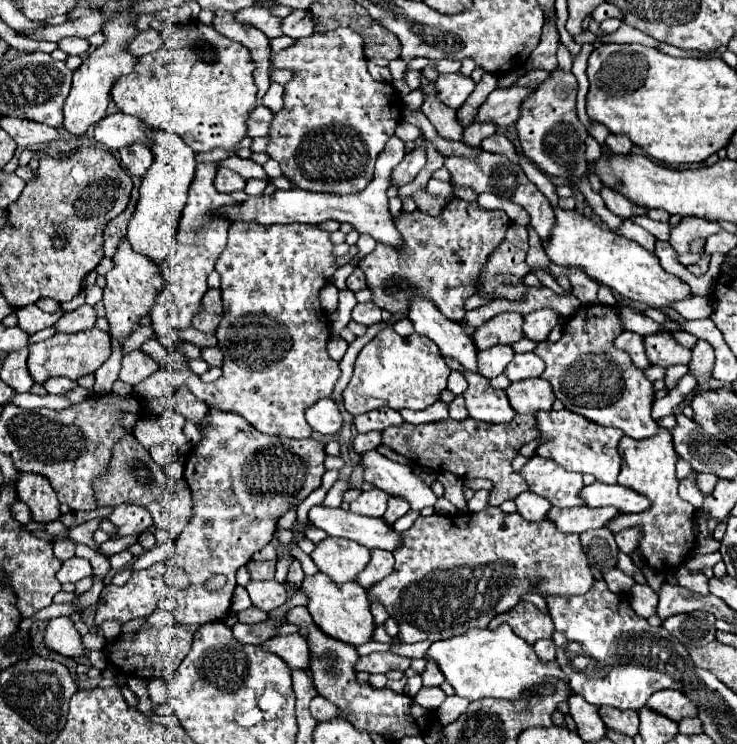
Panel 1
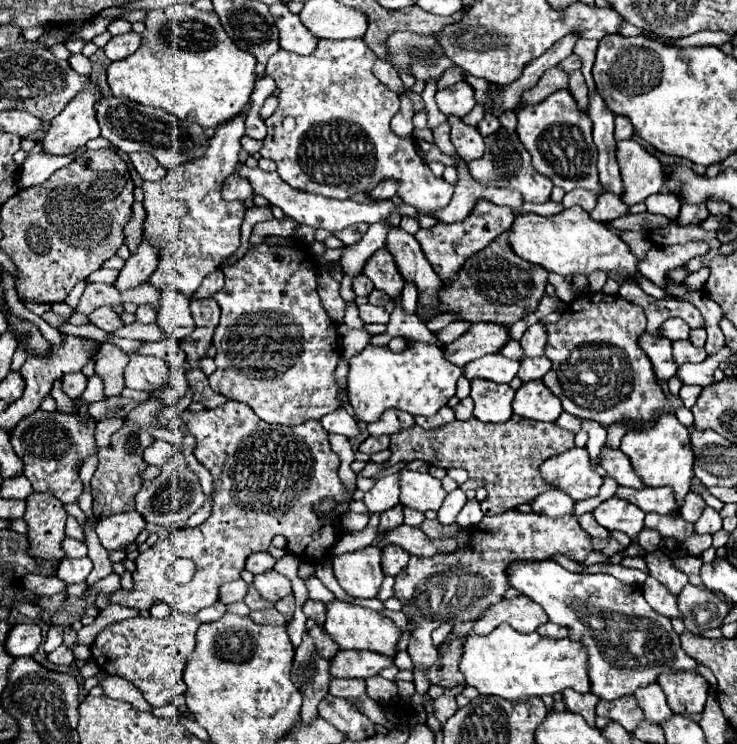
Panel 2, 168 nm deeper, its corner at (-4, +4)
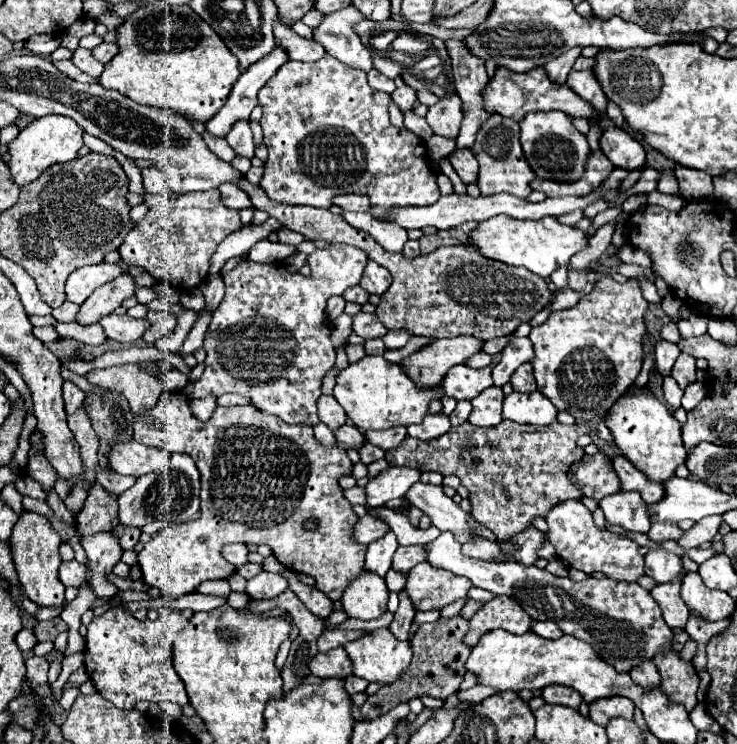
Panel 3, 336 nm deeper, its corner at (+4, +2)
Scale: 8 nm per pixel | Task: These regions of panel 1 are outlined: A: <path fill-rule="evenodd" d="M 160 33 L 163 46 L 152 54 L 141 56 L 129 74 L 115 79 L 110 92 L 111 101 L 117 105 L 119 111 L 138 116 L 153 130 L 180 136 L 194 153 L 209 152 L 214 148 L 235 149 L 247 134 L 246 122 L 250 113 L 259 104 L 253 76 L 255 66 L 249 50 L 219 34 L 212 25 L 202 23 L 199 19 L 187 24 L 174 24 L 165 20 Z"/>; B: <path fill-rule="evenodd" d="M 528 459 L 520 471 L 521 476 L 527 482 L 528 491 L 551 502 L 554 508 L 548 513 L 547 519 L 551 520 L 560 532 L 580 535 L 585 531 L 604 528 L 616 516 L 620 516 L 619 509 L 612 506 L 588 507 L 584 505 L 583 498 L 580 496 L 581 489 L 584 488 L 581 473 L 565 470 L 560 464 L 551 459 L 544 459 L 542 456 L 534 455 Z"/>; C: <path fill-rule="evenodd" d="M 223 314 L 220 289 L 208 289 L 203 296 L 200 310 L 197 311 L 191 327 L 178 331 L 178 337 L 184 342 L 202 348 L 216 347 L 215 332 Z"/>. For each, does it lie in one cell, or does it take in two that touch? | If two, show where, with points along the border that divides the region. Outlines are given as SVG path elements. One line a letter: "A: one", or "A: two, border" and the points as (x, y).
A: one
B: two, border (584, 505), (565, 508), (554, 507)
C: two, border (191, 327), (195, 327), (205, 334), (214, 335)

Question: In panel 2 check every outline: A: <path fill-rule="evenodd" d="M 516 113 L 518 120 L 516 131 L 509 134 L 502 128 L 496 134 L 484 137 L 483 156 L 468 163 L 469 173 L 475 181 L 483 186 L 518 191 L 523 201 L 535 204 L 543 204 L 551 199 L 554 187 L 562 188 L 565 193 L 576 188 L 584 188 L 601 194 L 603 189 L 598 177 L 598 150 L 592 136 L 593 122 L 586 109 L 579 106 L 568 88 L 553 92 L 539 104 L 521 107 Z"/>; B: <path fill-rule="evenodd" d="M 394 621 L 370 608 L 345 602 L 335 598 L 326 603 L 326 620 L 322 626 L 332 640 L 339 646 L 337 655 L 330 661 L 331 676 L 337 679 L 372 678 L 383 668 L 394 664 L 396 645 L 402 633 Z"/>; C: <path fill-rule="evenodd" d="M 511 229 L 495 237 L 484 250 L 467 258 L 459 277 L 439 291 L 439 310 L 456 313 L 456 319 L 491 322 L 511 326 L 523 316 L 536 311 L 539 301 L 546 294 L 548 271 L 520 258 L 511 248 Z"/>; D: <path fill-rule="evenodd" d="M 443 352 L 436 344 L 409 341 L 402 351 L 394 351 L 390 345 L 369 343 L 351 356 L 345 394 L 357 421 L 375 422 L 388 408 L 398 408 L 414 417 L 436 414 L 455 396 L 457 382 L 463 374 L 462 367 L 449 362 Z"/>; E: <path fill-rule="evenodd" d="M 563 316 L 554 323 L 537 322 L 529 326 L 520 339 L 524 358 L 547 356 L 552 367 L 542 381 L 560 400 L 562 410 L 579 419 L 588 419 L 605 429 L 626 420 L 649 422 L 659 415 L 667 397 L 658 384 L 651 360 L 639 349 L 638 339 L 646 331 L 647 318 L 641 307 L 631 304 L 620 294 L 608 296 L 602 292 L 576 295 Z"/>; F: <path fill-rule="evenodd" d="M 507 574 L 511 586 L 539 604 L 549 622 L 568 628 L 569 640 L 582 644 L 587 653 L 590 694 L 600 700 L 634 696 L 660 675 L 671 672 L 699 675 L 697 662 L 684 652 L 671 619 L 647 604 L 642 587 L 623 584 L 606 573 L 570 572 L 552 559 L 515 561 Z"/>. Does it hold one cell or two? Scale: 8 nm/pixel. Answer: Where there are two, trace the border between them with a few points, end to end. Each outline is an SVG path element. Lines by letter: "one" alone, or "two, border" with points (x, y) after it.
A: two, border (516, 131), (518, 139), (531, 158), (532, 166), (545, 175), (554, 186)
B: two, border (339, 651), (370, 649), (393, 657)
C: one
D: one
E: two, border (547, 324), (547, 338), (543, 348), (544, 354)
F: one

